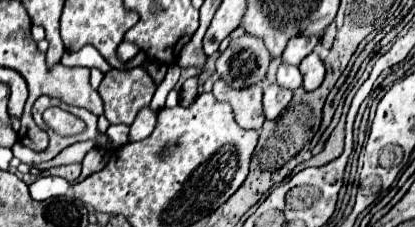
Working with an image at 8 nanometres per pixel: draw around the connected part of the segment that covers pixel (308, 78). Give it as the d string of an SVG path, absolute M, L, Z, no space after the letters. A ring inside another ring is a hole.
M309 53L299 63L299 69L301 69L301 75L303 75L303 87L307 91L313 91L313 89L317 89L321 85L323 77L325 77L325 65L315 53Z

